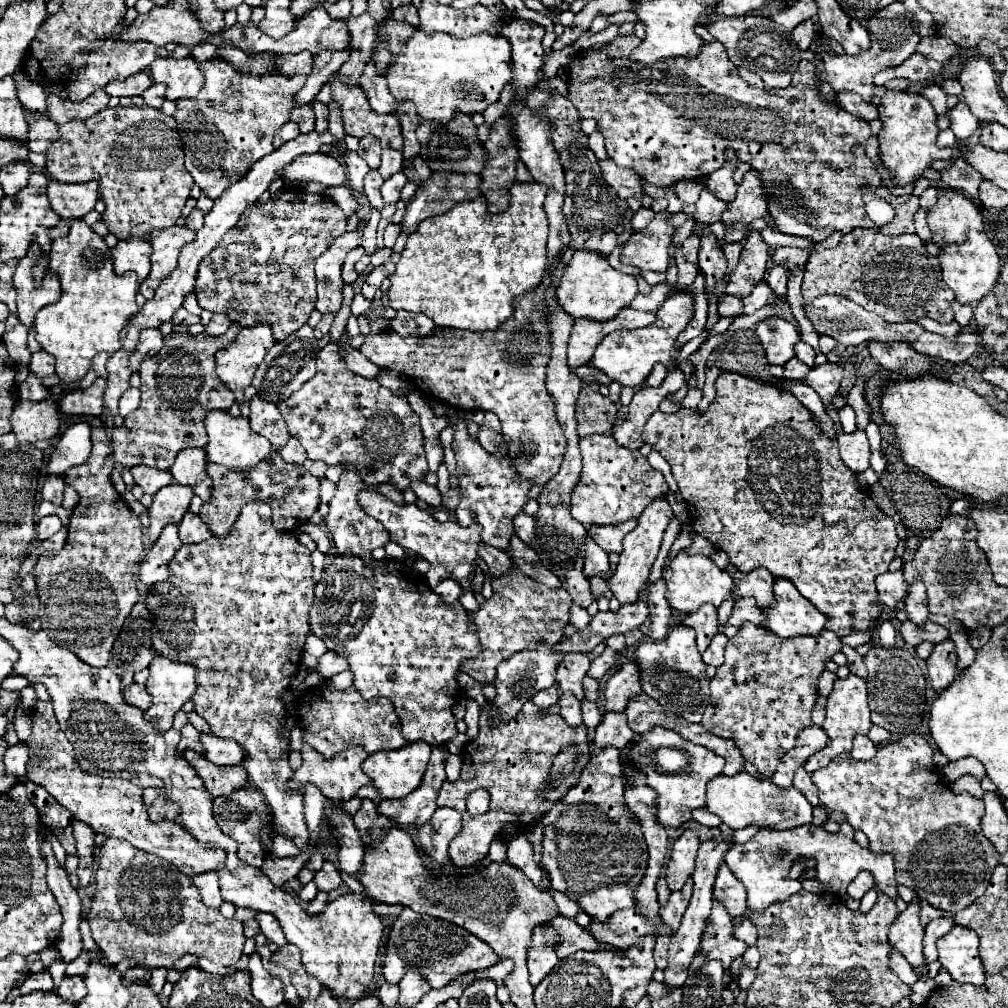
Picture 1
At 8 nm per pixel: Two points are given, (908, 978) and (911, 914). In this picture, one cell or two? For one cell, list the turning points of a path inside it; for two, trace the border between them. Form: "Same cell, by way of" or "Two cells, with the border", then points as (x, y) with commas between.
Two cells, with the border (893, 949), (897, 950), (897, 953), (902, 954), (902, 956), (910, 963), (910, 966), (912, 966), (912, 968), (915, 968)

